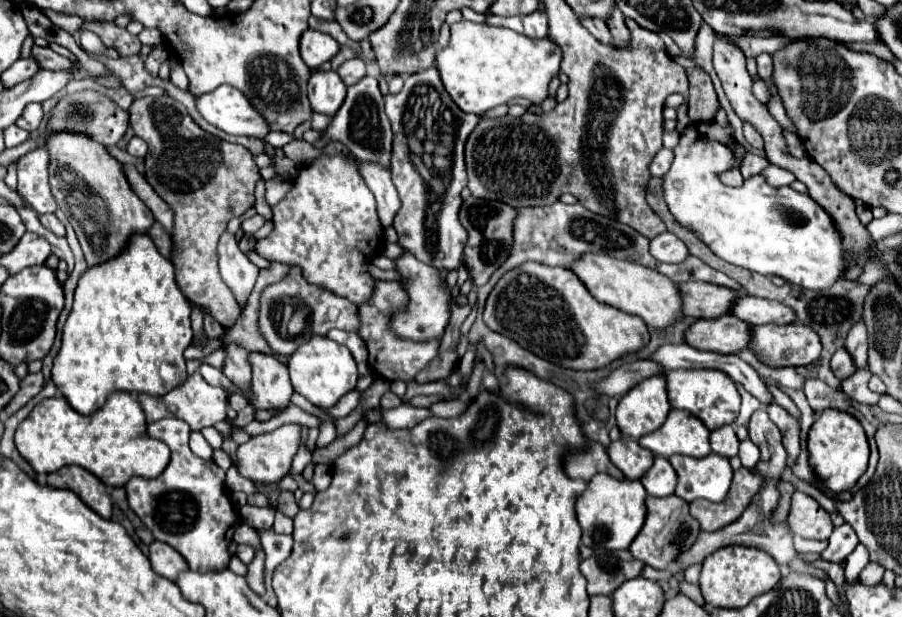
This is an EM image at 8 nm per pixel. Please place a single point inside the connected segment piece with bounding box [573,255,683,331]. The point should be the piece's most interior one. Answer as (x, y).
(637, 290)

